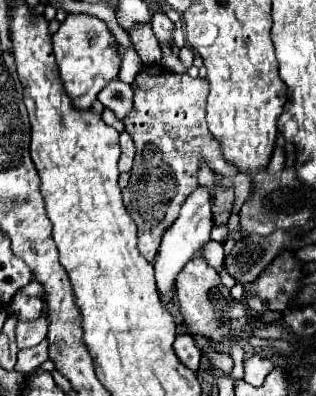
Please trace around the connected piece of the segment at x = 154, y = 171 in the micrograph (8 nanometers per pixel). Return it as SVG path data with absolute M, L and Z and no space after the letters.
M145 66L131 86L135 90L135 108L125 116L123 124L125 132L133 138L137 152L131 180L123 188L123 202L139 230L139 252L153 264L163 230L177 218L181 204L197 188L201 160L207 160L209 168L219 178L233 178L239 170L225 162L221 144L209 134L205 122L209 82L205 78L175 74L163 66Z

